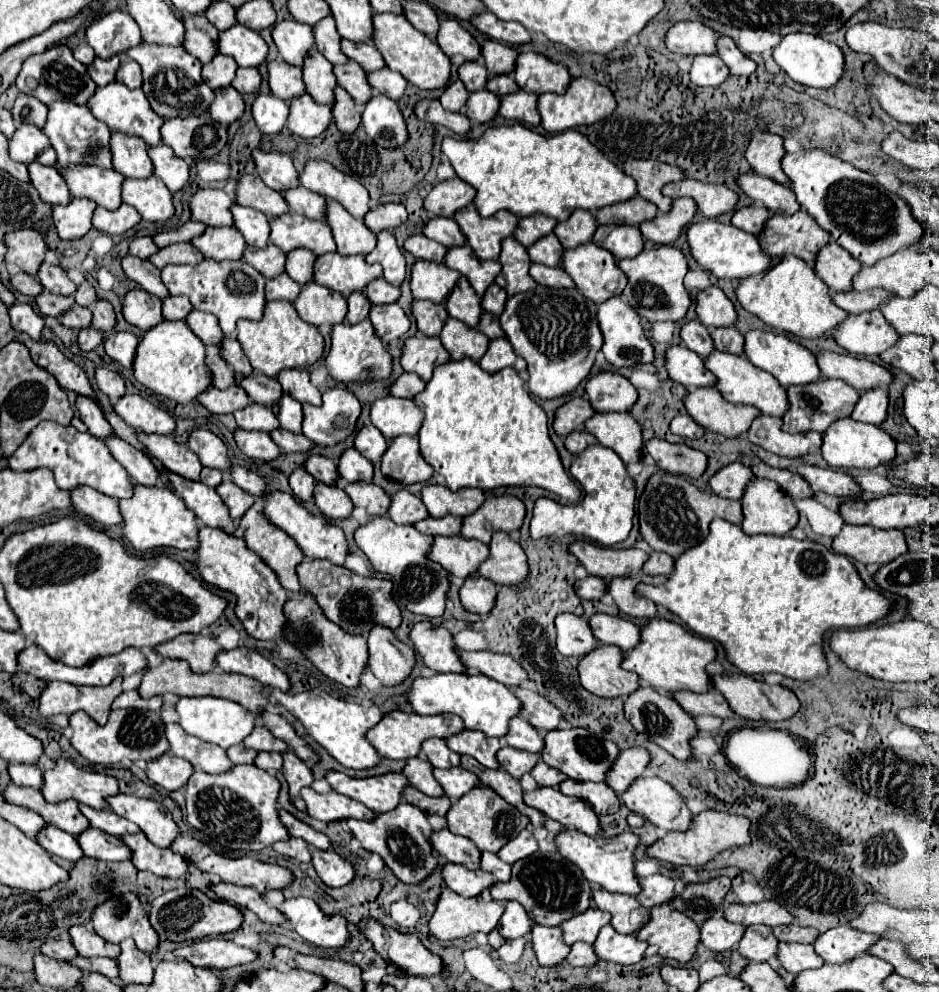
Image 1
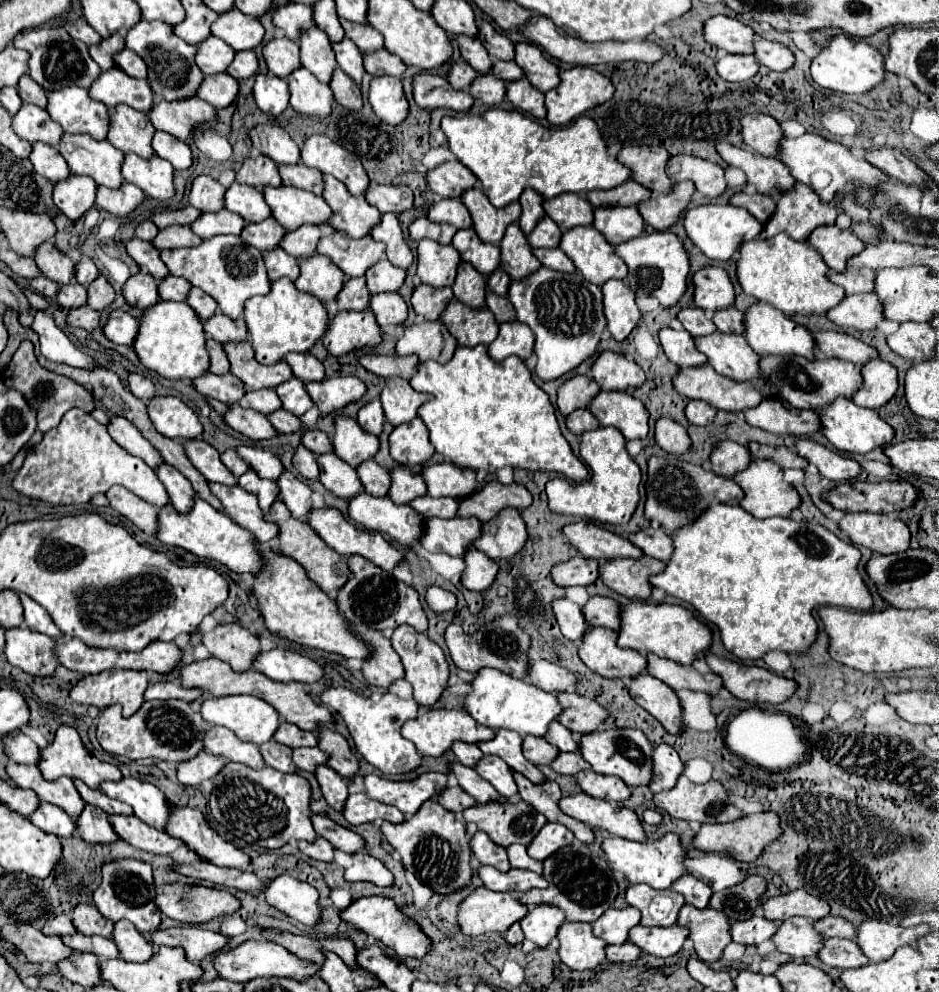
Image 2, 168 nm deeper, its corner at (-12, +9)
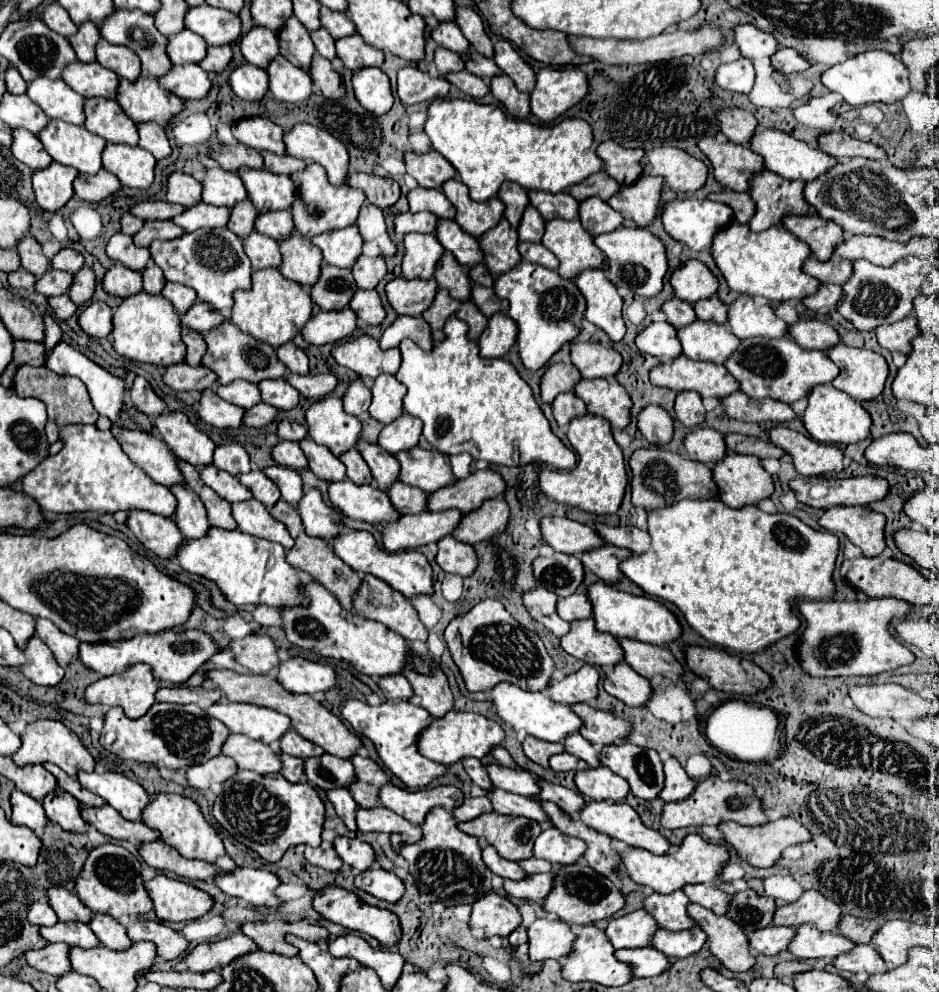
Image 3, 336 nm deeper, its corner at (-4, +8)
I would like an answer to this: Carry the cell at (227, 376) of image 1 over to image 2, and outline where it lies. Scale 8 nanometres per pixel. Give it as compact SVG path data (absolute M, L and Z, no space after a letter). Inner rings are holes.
M207 339L207 351L209 351L209 357L211 357L209 371L215 373L215 375L227 375L231 371L231 365L229 365L229 359L225 355L223 345L213 341L213 339Z

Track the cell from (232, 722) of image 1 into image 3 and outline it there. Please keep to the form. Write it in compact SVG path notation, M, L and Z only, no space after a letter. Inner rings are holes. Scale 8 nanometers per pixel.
M217 702L207 712L209 716L221 720L233 734L245 734L265 744L277 742L291 728L289 716L253 704Z

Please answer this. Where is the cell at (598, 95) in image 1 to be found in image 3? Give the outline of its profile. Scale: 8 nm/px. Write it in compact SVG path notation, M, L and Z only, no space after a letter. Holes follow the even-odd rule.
M543 68L531 90L531 112L541 122L551 122L575 106L587 90L585 74L579 68Z

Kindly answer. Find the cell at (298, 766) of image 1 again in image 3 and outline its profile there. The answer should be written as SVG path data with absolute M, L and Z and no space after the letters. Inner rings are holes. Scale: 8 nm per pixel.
M337 788L333 792L327 792L327 798L333 802L337 814L343 818L343 822L347 824L349 830L357 832L357 822L355 822L355 812L357 812L357 802L353 800L353 796L349 794L349 790Z

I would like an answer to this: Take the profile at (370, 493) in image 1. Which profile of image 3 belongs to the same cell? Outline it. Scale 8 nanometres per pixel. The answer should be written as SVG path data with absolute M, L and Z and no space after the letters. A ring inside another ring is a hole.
M351 448L349 452L343 452L339 460L347 466L347 478L355 484L373 484L373 476L369 466L365 464L363 456L357 452L357 448Z

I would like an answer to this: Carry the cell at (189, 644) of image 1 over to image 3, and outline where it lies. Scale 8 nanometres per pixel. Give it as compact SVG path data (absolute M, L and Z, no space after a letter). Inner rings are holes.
M249 634L241 640L233 640L229 650L241 666L251 670L251 674L267 674L281 664L277 644L265 634Z

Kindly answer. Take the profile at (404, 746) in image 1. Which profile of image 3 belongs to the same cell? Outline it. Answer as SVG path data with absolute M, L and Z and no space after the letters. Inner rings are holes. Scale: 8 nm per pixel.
M449 712L449 716L433 720L433 724L425 730L425 736L421 736L419 748L425 758L451 766L467 756L483 760L495 746L501 746L503 740L505 740L505 730L499 722L475 712Z

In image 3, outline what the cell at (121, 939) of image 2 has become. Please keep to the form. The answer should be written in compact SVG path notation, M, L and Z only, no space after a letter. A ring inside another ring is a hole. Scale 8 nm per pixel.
M93 914L93 920L89 922L89 928L95 932L99 942L107 948L129 948L131 940L125 932L125 926L121 926L113 916L109 914Z

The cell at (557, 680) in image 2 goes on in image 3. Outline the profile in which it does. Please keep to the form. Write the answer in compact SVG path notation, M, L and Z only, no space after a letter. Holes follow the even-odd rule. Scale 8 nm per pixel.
M587 664L579 672L567 676L561 682L553 680L551 686L547 688L547 694L555 702L563 704L577 704L577 702L593 704L597 700L597 682L599 682L599 672Z

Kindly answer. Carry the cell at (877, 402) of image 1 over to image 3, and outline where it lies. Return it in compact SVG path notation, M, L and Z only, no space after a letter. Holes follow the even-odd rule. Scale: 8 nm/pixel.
M839 342L827 350L829 358L839 366L839 376L831 382L835 388L847 392L853 400L873 400L883 392L889 368L883 356L863 348L851 348Z

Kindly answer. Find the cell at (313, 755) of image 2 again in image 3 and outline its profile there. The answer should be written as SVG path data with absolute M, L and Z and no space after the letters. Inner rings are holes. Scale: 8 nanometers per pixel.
M331 754L305 760L305 776L313 786L321 790L349 788L353 782L357 782L353 764L345 758L337 758Z

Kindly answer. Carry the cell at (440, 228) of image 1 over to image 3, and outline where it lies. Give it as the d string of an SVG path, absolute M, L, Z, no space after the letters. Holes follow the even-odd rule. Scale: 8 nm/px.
M413 188L407 194L409 200L409 210L411 212L421 212L421 210L429 210L439 218L453 218L455 216L455 208L453 204L449 204L447 196L441 190L429 190L429 188Z

